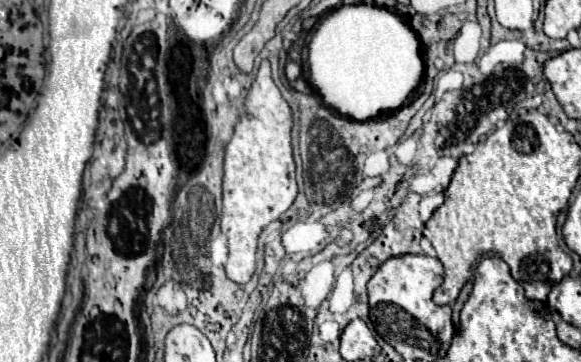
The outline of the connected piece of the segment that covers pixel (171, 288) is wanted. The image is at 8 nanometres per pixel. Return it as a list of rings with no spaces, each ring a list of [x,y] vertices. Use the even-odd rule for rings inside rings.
[[[167,281],[159,291],[157,291],[157,305],[163,307],[171,315],[179,315],[185,311],[185,291],[181,283]]]

